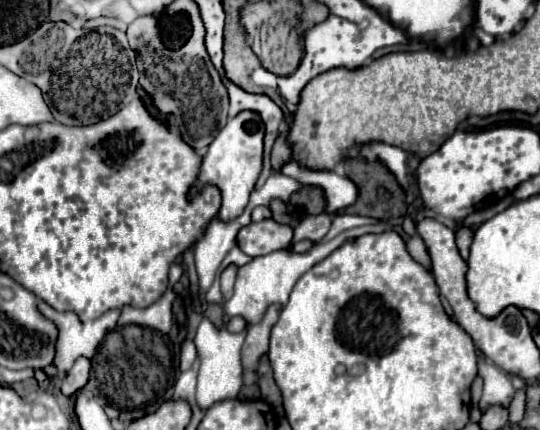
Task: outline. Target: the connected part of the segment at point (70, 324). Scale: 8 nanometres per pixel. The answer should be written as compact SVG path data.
M43 300L39 302L39 310L45 318L53 320L59 328L59 340L57 340L57 358L55 366L59 372L69 372L73 362L81 356L93 358L97 352L97 346L105 338L113 326L117 326L117 318L121 316L121 310L109 310L103 316L99 316L93 322L81 322L77 314L73 312L57 312Z

